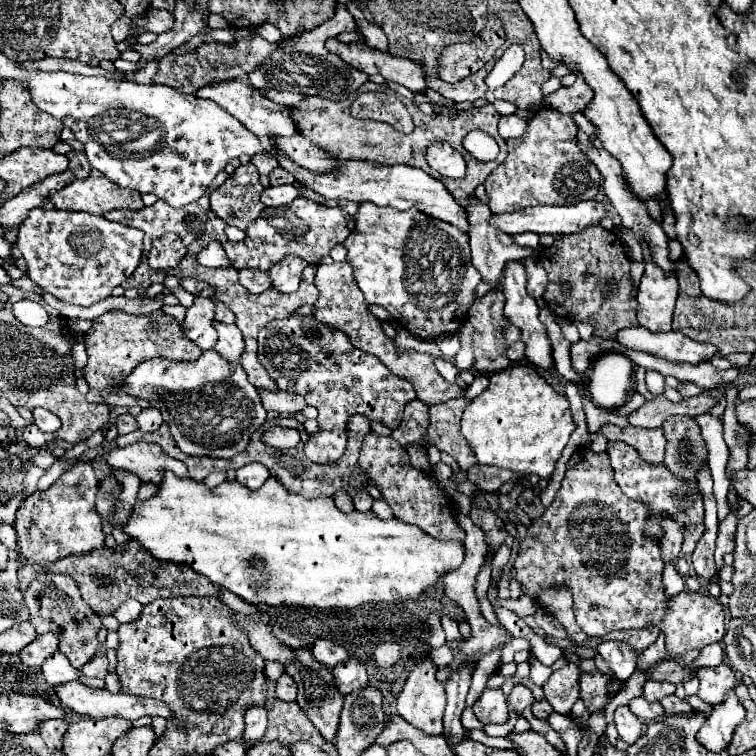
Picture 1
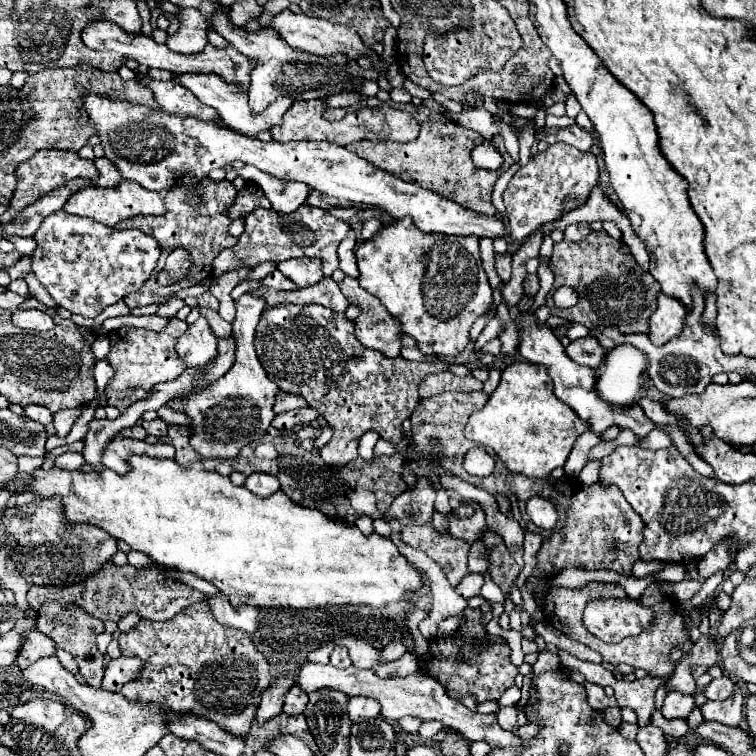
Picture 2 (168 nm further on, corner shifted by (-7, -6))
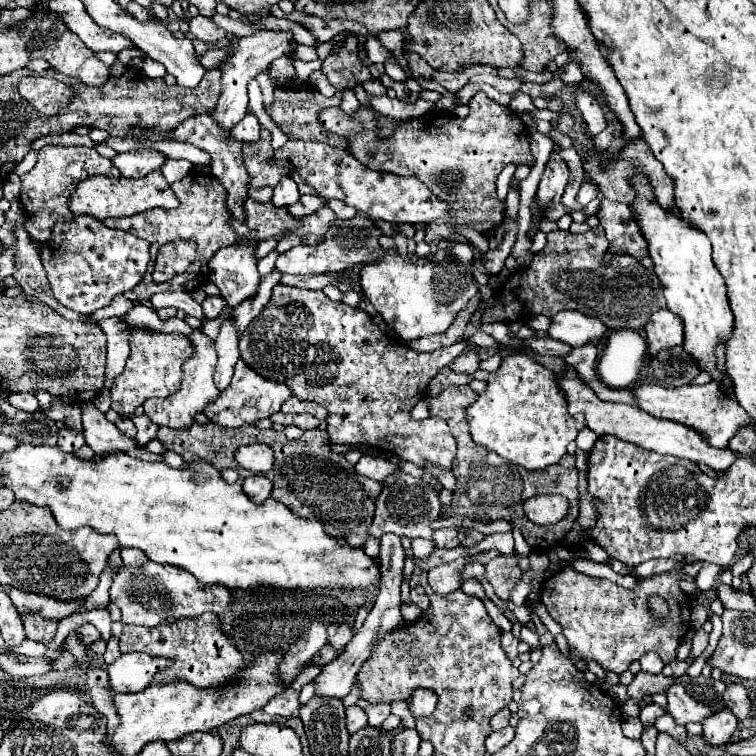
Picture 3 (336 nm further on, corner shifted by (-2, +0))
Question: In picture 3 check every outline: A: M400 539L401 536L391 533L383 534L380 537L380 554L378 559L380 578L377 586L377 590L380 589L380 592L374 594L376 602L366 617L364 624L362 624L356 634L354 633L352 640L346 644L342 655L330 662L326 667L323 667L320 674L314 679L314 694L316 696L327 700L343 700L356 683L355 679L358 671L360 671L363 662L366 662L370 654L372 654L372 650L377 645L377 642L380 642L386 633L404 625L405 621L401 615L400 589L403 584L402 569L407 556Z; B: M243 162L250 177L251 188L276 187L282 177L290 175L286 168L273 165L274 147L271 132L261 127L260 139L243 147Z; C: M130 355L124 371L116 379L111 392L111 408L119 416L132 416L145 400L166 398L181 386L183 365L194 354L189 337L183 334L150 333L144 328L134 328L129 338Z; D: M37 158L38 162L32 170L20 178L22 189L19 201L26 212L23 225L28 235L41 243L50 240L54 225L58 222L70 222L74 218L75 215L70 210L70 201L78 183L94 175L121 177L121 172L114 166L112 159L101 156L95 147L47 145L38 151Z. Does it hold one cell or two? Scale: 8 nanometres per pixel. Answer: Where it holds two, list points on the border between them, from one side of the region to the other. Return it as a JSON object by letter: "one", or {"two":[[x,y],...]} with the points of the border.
{"A":"one","B":"one","C":"one","D":"one"}

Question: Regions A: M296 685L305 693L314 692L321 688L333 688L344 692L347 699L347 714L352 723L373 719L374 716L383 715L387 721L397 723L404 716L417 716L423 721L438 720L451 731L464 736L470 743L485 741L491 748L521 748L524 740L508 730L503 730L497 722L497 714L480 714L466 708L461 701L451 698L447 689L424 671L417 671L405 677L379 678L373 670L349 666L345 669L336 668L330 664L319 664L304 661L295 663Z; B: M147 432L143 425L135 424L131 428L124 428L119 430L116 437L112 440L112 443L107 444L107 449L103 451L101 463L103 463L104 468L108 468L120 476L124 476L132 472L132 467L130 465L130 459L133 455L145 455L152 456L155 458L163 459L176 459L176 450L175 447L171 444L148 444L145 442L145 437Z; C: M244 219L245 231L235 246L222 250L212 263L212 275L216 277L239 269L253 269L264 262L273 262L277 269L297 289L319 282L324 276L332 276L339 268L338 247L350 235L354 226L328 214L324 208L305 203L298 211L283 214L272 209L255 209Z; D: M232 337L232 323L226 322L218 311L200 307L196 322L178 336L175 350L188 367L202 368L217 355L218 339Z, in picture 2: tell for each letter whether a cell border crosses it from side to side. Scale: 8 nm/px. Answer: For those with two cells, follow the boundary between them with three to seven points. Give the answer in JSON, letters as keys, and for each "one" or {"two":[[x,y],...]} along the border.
{"A":{"two":[[348,697],[356,694],[373,697],[380,706],[380,714]]},"B":{"two":[[118,434],[128,438],[143,440]]},"C":{"two":[[277,265],[290,257],[316,257],[321,263],[323,274]]},"D":{"two":[[200,315],[206,319],[211,331],[218,338]]}}

